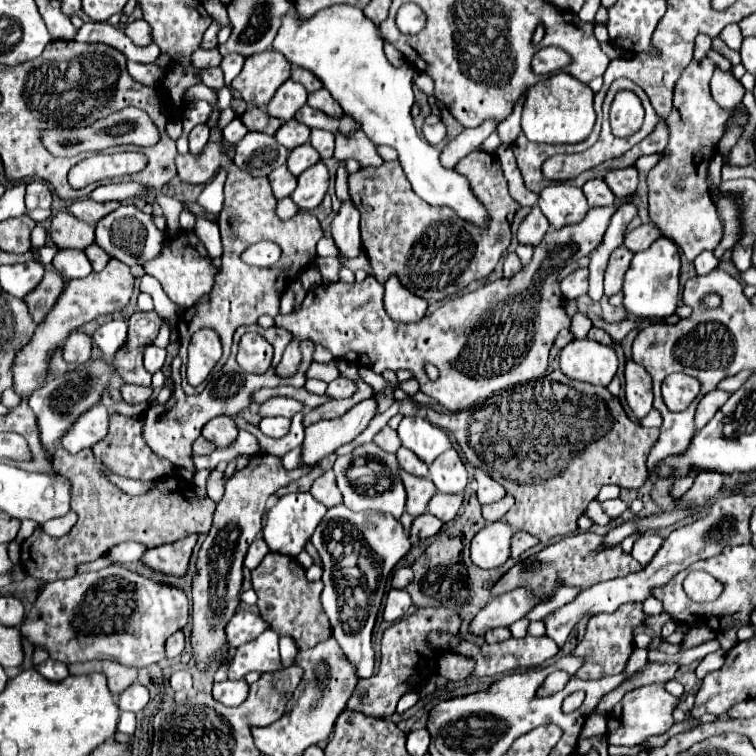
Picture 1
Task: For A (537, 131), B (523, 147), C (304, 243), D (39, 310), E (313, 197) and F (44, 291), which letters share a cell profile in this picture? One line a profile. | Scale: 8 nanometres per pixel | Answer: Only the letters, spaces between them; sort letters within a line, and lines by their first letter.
A
B
C
D F
E

